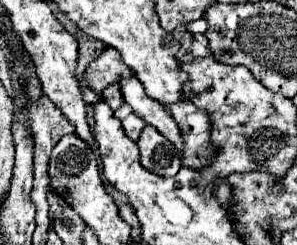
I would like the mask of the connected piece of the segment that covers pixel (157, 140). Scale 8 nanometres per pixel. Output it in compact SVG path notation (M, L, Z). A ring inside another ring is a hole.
M144 126L140 138L140 162L150 172L156 172L160 176L174 176L180 170L180 158L176 148L168 138L164 138L154 126Z

